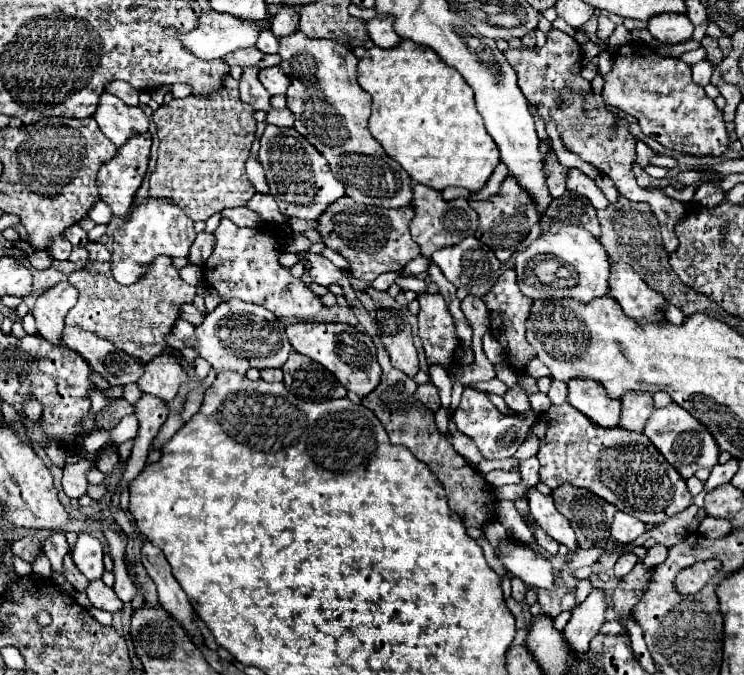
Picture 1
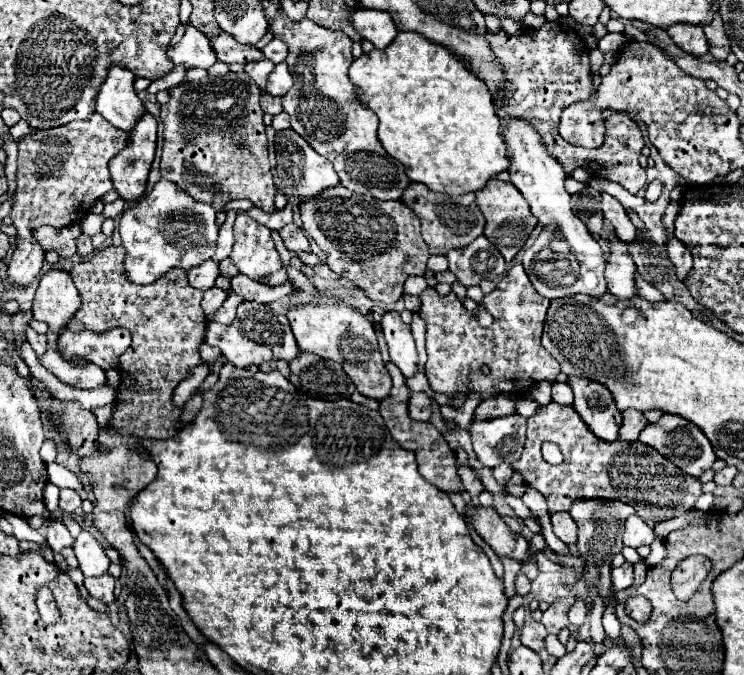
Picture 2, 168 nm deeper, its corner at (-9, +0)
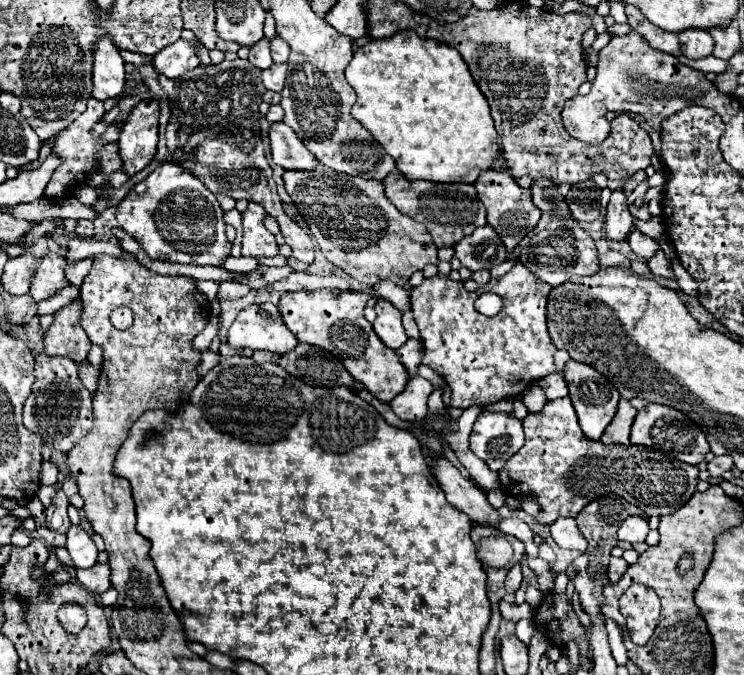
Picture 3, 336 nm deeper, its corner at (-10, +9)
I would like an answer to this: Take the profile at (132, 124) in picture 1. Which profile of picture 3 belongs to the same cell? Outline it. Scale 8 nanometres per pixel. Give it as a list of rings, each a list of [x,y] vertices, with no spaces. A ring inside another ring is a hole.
[[[99,39],[93,53],[93,97],[99,101],[117,99],[125,89],[125,61],[109,39]]]

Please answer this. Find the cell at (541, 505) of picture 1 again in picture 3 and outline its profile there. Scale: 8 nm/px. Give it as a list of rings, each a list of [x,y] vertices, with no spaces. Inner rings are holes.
[[[559,517],[559,519],[551,525],[551,535],[553,535],[553,539],[555,539],[555,543],[557,543],[559,547],[579,549],[579,551],[583,551],[583,547],[585,547],[585,539],[583,539],[583,535],[579,533],[573,517]]]

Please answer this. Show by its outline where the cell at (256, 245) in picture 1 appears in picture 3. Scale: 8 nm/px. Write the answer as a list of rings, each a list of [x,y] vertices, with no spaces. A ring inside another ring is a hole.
[[[249,203],[249,207],[241,213],[243,217],[243,241],[241,241],[241,255],[249,257],[275,257],[279,255],[279,245],[275,235],[269,233],[263,225],[265,209],[259,203]]]

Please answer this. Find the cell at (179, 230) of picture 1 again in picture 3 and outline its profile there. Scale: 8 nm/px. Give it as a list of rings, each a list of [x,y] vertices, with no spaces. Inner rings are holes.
[[[161,163],[141,183],[131,187],[127,197],[117,207],[119,227],[129,233],[141,249],[159,261],[193,263],[193,265],[221,265],[231,253],[225,237],[223,209],[217,197],[207,187],[183,171],[177,163]]]

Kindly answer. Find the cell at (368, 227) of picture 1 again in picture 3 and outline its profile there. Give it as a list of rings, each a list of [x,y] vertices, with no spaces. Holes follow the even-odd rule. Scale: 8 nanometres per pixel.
[[[323,167],[313,171],[285,171],[283,181],[323,255],[365,287],[375,287],[379,281],[405,285],[415,271],[437,263],[437,247],[423,223],[401,215],[387,199],[383,183],[351,179]]]

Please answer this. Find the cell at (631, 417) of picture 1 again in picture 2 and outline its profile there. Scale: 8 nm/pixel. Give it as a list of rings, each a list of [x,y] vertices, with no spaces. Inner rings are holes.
[[[624,410],[622,412],[622,426],[620,426],[620,436],[618,440],[622,442],[636,442],[640,432],[646,428],[646,418],[642,412],[638,410]]]

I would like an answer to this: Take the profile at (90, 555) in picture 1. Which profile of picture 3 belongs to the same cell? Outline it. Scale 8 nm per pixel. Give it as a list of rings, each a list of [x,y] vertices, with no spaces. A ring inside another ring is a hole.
[[[79,525],[69,527],[69,531],[67,531],[67,549],[69,549],[69,555],[73,559],[73,567],[77,567],[77,569],[93,567],[95,561],[97,561],[97,555],[99,555],[93,539]]]

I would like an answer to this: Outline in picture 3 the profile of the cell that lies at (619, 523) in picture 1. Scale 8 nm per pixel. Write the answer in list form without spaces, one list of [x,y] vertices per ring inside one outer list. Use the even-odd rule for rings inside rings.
[[[639,515],[627,517],[627,521],[619,527],[619,539],[629,541],[633,545],[639,541],[645,541],[647,533],[649,533],[649,523]]]

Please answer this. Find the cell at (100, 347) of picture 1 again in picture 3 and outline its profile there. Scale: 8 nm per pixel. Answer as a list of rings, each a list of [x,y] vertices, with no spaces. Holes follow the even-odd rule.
[[[67,305],[55,313],[53,325],[45,331],[45,353],[69,357],[75,363],[87,359],[91,341],[79,325],[79,305]]]

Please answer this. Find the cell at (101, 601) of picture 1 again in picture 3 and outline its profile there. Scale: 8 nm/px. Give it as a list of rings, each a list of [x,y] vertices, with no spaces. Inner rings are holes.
[[[95,563],[91,569],[77,569],[77,581],[91,593],[101,595],[111,587],[111,567]]]

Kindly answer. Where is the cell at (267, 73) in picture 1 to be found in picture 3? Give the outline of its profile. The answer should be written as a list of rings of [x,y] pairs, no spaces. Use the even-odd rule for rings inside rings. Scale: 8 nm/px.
[[[275,63],[273,67],[269,67],[269,69],[263,71],[261,79],[263,79],[265,89],[281,91],[283,83],[285,83],[285,77],[287,77],[287,63]]]

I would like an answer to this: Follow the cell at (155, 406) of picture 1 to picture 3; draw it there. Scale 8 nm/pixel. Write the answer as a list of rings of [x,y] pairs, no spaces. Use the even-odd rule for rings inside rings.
[[[211,317],[209,323],[205,325],[205,329],[193,339],[193,349],[197,353],[205,353],[215,337],[217,337],[217,317]]]

